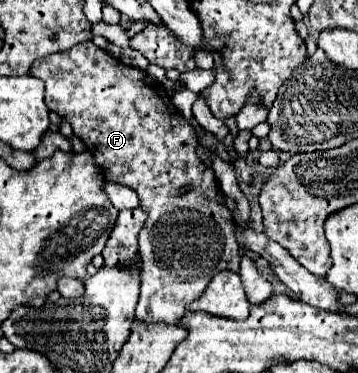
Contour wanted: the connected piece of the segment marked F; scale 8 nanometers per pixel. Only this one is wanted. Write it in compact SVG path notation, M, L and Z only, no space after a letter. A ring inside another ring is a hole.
M90 41L74 45L74 49L36 59L30 67L30 75L46 83L48 109L70 121L74 135L82 139L86 149L94 155L96 163L104 171L106 181L134 189L140 197L140 207L148 213L146 225L140 231L142 289L136 319L150 323L178 323L186 307L204 293L206 285L216 273L224 269L238 273L240 265L232 211L224 205L224 195L220 193L220 185L212 167L204 165L196 155L198 137L194 127L172 105L172 99L160 81L138 67L124 65L120 59ZM182 187L190 189L182 193Z

